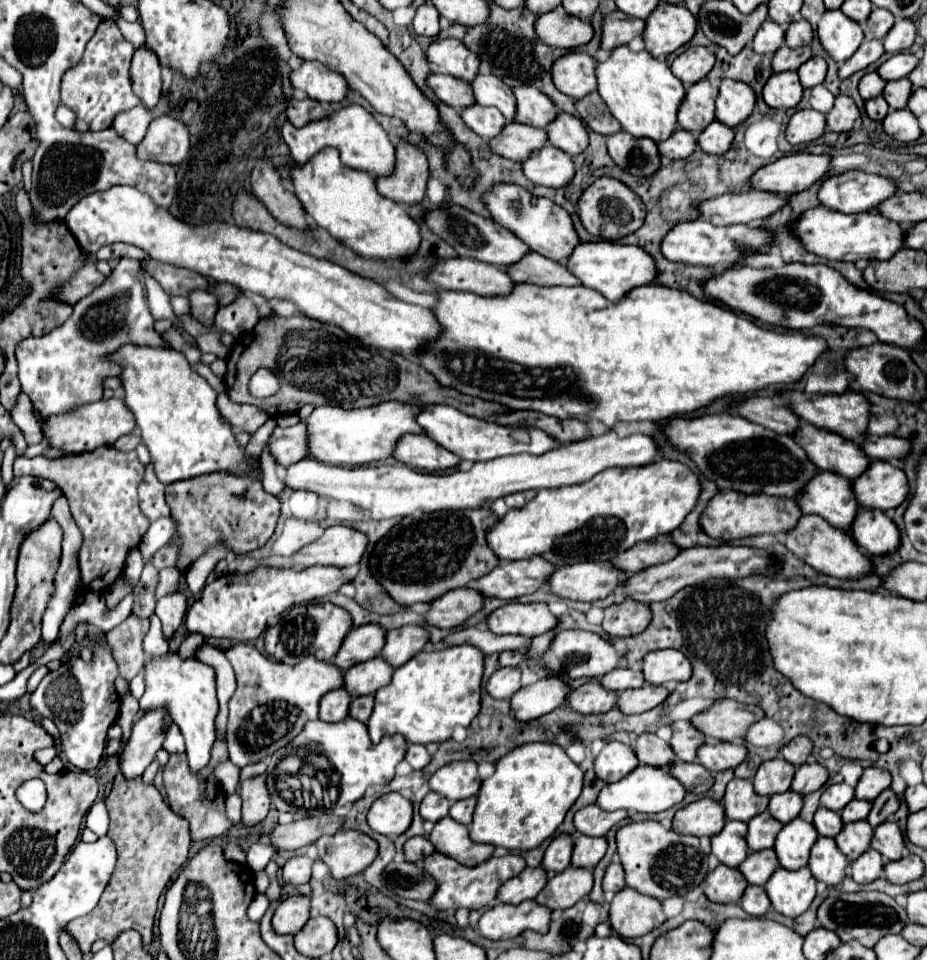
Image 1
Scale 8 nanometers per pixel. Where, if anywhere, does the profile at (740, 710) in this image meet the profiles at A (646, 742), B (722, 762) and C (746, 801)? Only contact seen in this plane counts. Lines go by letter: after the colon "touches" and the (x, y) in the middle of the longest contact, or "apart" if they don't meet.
A: apart
B: touches (722, 740)
C: apart

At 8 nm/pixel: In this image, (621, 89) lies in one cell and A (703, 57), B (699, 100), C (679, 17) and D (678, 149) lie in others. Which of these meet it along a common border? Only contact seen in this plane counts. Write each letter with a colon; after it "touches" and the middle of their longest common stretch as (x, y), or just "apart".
A: touches (678, 78)
B: touches (679, 108)
C: touches (652, 55)
D: touches (669, 136)

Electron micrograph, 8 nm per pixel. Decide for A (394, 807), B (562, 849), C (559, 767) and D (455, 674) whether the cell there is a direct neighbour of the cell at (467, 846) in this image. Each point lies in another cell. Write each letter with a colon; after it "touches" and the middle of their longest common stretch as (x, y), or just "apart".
A: apart
B: apart
C: touches (476, 841)
D: apart

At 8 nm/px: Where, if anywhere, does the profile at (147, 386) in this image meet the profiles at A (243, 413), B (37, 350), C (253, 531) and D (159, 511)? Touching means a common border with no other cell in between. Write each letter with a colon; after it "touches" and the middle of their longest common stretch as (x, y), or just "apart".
A: touches (222, 415)
B: touches (135, 345)
C: touches (213, 472)
D: touches (156, 475)

